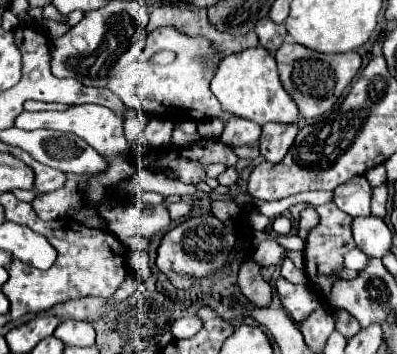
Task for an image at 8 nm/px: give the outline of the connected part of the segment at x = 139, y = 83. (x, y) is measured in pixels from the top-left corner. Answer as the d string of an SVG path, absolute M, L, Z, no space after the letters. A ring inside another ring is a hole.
M164 26L154 32L148 32L146 46L140 58L136 60L136 64L130 64L120 74L116 74L108 82L108 90L112 90L126 106L136 108L144 114L154 114L158 112L158 108L180 108L188 112L200 112L200 116L194 116L196 120L208 120L214 116L222 116L224 112L220 102L214 98L214 94L208 88L220 62L222 62L222 54L210 40L202 36L194 38L194 36L182 34L174 26ZM160 50L172 50L176 54L176 60L168 66L152 68L148 60L154 52L160 52Z

